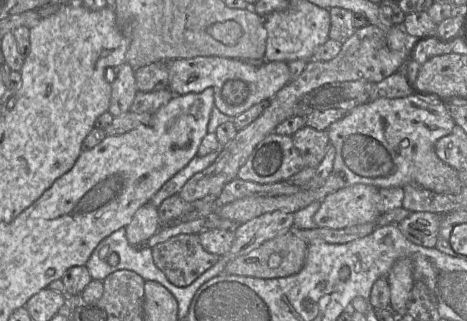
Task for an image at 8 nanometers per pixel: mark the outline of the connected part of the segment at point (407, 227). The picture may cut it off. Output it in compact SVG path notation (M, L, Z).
M412 212L398 226L407 240L416 245L433 248L444 215L433 212Z

